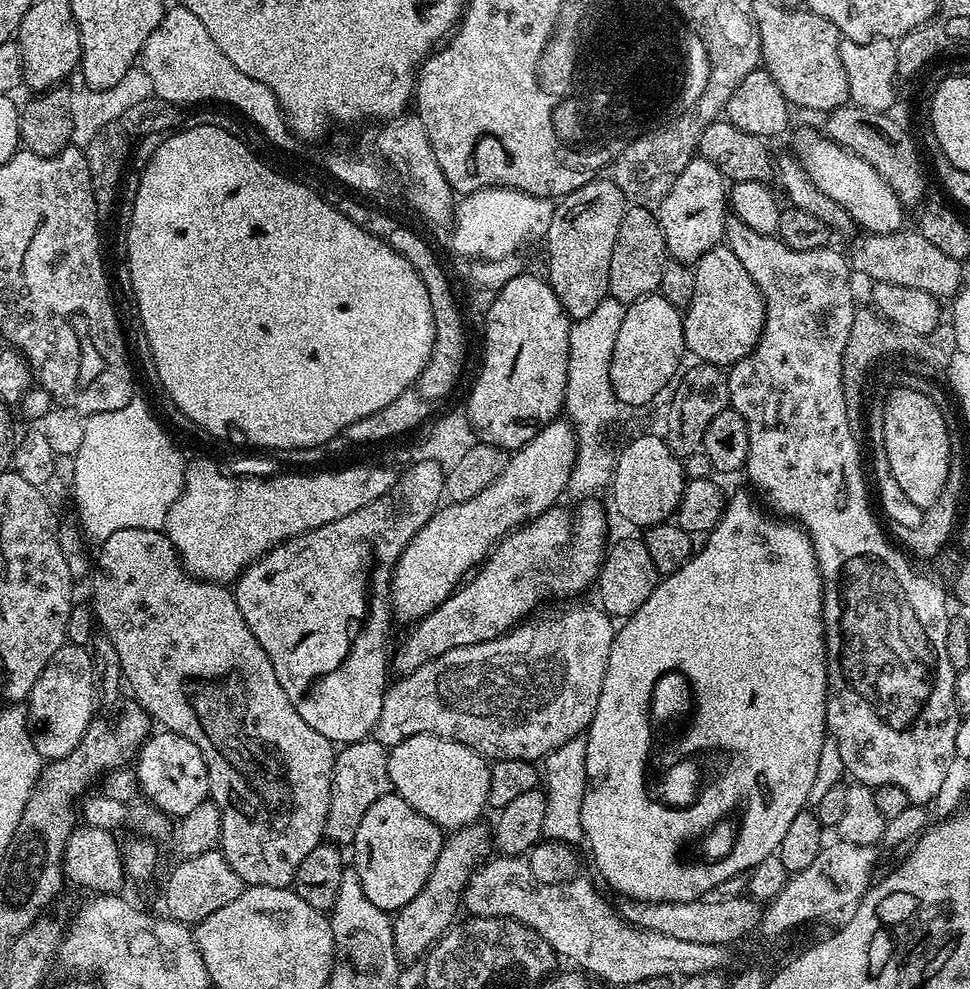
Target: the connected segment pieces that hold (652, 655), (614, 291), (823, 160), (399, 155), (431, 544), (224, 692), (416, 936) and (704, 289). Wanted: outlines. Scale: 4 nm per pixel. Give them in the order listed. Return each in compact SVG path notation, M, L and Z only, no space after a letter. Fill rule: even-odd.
M736 492L733 496L731 493L727 497L724 505L724 513L722 514L720 523L711 532L707 533L705 540L708 541L701 546L700 553L697 556L696 553L689 555L688 561L673 576L663 577L657 583L654 594L650 594L650 598L646 598L644 605L619 625L616 637L612 643L612 649L610 650L608 665L606 666L606 678L602 678L602 694L598 698L598 710L594 714L591 724L586 729L586 774L588 775L588 789L582 798L582 830L584 831L584 840L586 841L586 845L588 844L589 850L592 851L592 860L596 863L596 868L600 871L601 878L614 891L621 892L619 894L621 897L629 900L649 900L651 904L657 904L658 902L686 902L687 900L698 900L715 893L720 882L724 882L728 878L733 878L733 876L738 875L740 872L751 872L754 866L758 866L758 862L762 862L762 858L773 855L779 849L782 837L785 836L790 822L794 822L794 818L798 818L798 814L805 811L806 805L809 803L808 795L810 794L810 786L814 786L815 774L818 771L818 756L821 753L822 742L828 726L826 722L826 710L828 709L828 654L824 646L824 583L820 577L820 572L816 569L814 546L810 542L807 532L791 519L777 518L775 515L769 514L751 495L749 496L744 492ZM728 808L739 808L740 821L744 823L742 834L736 836L738 838L736 852L732 852L732 856L728 856L728 860L724 860L724 864L716 864L713 868L703 868L699 862L687 862L688 864L683 864L680 861L682 859L680 850L682 841L688 836L692 836L692 832L700 832L700 828L704 828L704 824L709 824L711 820L716 820L716 816L720 816L720 812L725 812Z
M625 207L618 238L614 238L614 254L610 254L609 297L627 306L643 296L659 293L665 261L664 235L657 213L651 208Z
M819 131L816 132L802 133L797 138L794 149L800 165L813 180L814 185L848 212L857 229L865 228L863 231L868 234L901 231L903 224L900 223L904 220L904 210L888 181L877 174L870 162L858 158L848 149L832 143Z
M408 112L393 119L386 124L384 130L374 136L374 142L385 163L396 172L407 202L428 221L444 227L449 225L454 218L454 193L434 156L426 126L420 116L415 112Z
M564 418L554 419L529 444L511 453L506 470L502 470L502 474L494 478L494 482L490 482L490 486L486 486L482 494L477 494L466 502L448 502L437 508L430 522L426 522L426 526L422 526L422 530L418 530L418 534L410 538L406 550L402 550L402 554L396 559L396 570L392 574L390 589L390 607L395 619L415 622L421 616L430 614L430 610L434 610L452 596L473 569L484 563L488 553L509 532L538 518L546 509L553 507L559 501L556 499L560 495L563 497L568 487L572 467L576 464L576 445L576 429L571 423Z
M120 528L110 538L99 545L100 557L95 557L94 571L91 573L92 592L96 601L91 601L90 607L94 619L102 629L103 635L118 650L120 665L124 671L124 680L132 687L136 695L135 703L143 708L161 729L178 734L182 738L190 738L198 750L202 750L202 758L208 771L208 795L220 811L220 842L219 851L223 852L226 862L244 879L245 885L261 884L275 888L289 887L295 881L296 871L306 856L325 839L324 827L326 814L330 810L330 794L332 793L332 767L336 761L337 749L331 740L327 740L314 726L302 722L302 714L286 698L286 690L278 686L278 674L274 674L274 666L258 638L246 626L242 614L236 605L236 597L231 587L214 584L207 580L197 580L191 576L180 563L174 546L168 541L167 535L160 530L145 528Z
M484 822L467 824L464 828L455 829L445 839L442 850L438 854L438 862L426 886L406 906L395 913L392 921L393 946L401 961L416 960L427 953L428 949L453 927L457 919L456 911L461 911L464 898L464 888L471 879L472 873L489 859L494 848L494 836ZM456 916L456 917L455 917ZM453 919L453 920L452 920ZM420 956L420 957L419 957Z
M721 242L711 248L702 258L695 261L694 294L692 301L686 307L682 319L684 321L684 346L689 353L696 355L697 361L706 364L731 366L737 364L744 356L749 356L752 347L760 340L764 333L764 297L760 294L760 287L746 274L746 266L738 262L734 250Z

